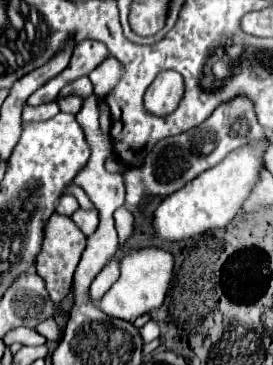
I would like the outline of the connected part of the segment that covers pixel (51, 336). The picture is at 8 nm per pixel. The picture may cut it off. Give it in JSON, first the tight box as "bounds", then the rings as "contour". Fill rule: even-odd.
{"bounds":[36,317,62,341],"contour":[[[50,317],[50,319],[46,319],[44,323],[40,323],[38,327],[36,327],[48,341],[60,341],[60,337],[62,337],[62,329],[58,327],[58,323]]]}

